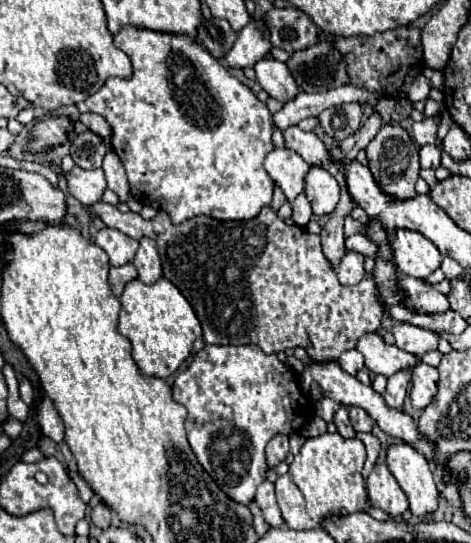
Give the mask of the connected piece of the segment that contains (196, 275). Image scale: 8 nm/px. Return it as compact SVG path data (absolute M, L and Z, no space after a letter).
M96 202L96 204L90 208L90 212L92 212L94 216L100 216L106 226L118 228L120 232L128 234L130 238L136 238L136 234L138 234L138 238L148 236L148 234L158 234L156 244L158 244L158 252L160 252L160 258L162 258L164 278L168 278L168 280L184 294L184 298L192 304L192 308L194 308L194 312L196 312L196 316L198 316L198 320L200 320L200 324L202 324L202 332L204 332L202 338L204 338L206 344L250 344L250 342L252 342L252 344L260 346L266 354L278 352L278 350L282 350L282 348L302 346L302 348L308 350L308 354L310 354L312 360L338 360L344 350L356 348L358 340L360 340L364 334L376 332L376 328L380 326L380 320L382 320L382 316L384 316L384 306L382 306L382 302L378 300L376 286L374 286L374 280L372 280L370 276L366 276L366 278L364 278L360 284L356 284L356 286L342 286L342 284L338 282L338 276L336 276L336 272L332 270L330 262L326 262L326 258L324 258L324 254L322 254L318 234L310 234L310 232L306 232L306 228L300 228L300 226L296 226L296 224L288 226L284 220L280 220L280 218L276 216L276 212L274 212L270 206L264 206L262 212L260 212L256 218L246 220L246 222L222 222L222 220L208 218L208 216L196 216L196 218L190 218L190 220L182 222L180 226L174 226L174 224L168 220L166 212L160 210L152 220L148 220L148 224L146 224L148 228L144 228L144 224L142 224L144 220L140 220L140 214L134 214L134 212L122 214L122 212L120 212L116 206L112 206L112 204Z

